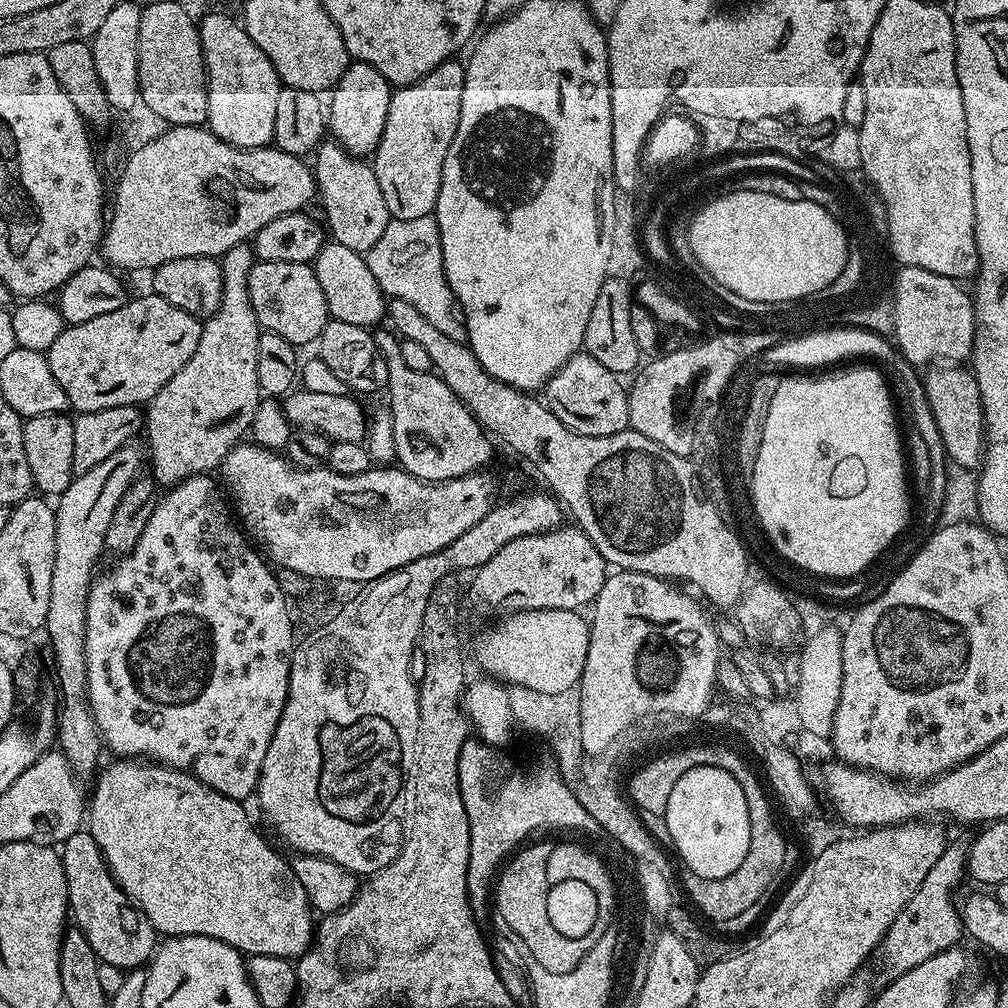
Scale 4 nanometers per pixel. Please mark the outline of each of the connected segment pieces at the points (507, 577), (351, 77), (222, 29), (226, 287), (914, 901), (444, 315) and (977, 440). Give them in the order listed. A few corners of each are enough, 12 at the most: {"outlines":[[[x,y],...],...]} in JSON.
{"outlines":[[[580,528],[506,542],[466,596],[496,614],[580,610],[609,565]],[[349,63],[326,128],[352,156],[375,153],[392,93],[374,66]],[[224,12],[199,17],[207,127],[269,147],[282,87]],[[246,242],[146,405],[157,485],[215,473],[262,399]],[[949,843],[876,949],[881,981],[961,943],[968,844]],[[435,215],[389,219],[366,259],[385,297],[467,341]],[[967,367],[922,377],[945,457],[979,469],[986,433],[982,394]]]}

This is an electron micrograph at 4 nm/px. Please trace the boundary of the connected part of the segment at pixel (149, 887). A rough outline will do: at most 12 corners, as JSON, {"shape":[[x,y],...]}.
{"shape":[[116,758],[86,828],[161,937],[312,946],[245,805]]}

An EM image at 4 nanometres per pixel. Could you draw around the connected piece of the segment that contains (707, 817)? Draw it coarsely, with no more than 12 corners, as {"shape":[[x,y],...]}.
{"shape":[[696,765],[670,790],[662,823],[704,876],[748,848],[730,774]]}

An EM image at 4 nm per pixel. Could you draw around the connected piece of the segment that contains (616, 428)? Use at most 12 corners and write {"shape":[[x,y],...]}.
{"shape":[[583,350],[542,389],[570,430],[587,436],[629,427],[617,373]]}

